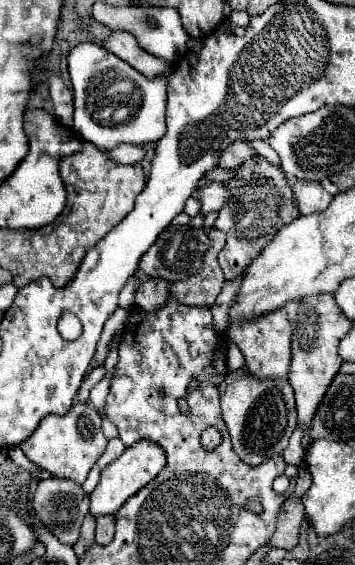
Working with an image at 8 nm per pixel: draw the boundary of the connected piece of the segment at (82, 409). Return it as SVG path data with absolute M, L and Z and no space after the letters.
M75 403L67 415L47 415L37 431L19 445L29 461L33 461L39 469L53 473L55 477L65 477L75 483L83 483L87 479L89 469L97 463L107 447L107 439L101 431L99 413L87 403Z

